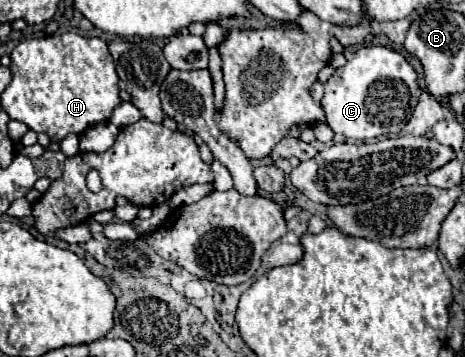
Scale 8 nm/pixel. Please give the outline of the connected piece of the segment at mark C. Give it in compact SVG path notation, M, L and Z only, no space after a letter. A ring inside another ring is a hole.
M360 46L324 84L320 104L326 114L326 124L350 140L400 134L412 112L410 86L418 86L416 72L402 54L384 46Z

